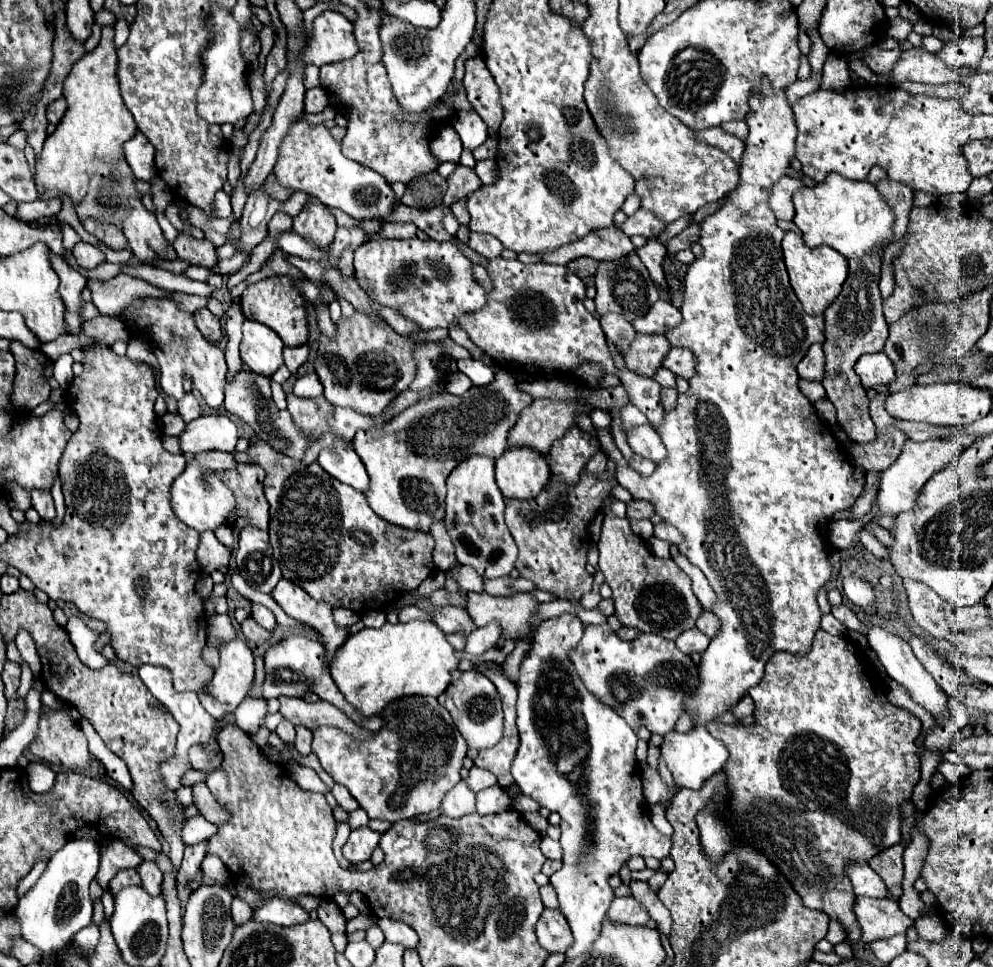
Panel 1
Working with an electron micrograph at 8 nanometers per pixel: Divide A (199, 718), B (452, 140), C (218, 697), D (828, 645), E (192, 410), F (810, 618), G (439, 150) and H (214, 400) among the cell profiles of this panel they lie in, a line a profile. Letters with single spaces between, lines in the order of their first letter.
A
B G
C
D
E
F
H

